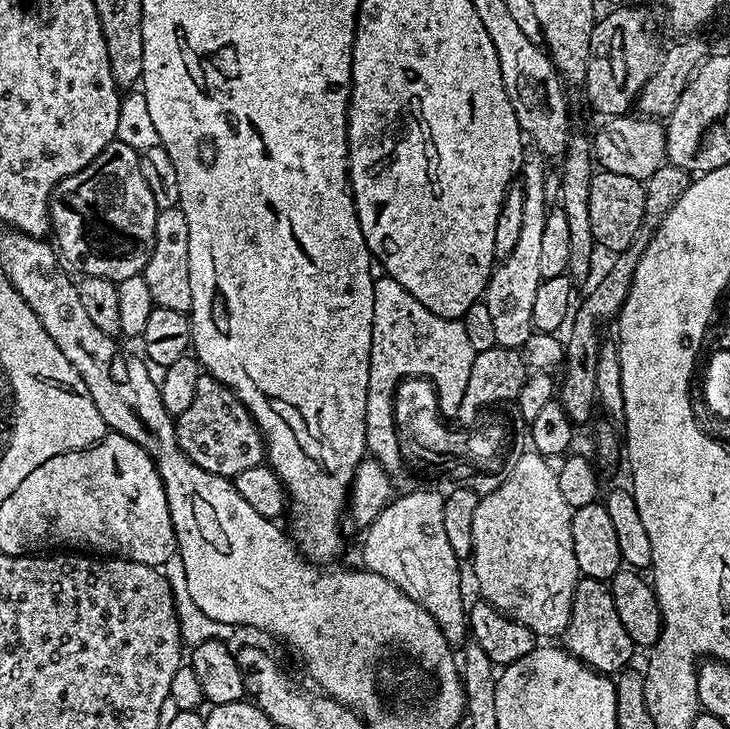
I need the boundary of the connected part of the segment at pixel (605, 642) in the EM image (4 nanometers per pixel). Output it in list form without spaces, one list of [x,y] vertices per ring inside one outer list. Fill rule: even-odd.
[[[589,576],[576,581],[570,622],[562,634],[562,644],[569,654],[584,664],[589,664],[595,672],[619,674],[633,663],[632,639],[630,634],[626,634],[622,621],[618,619],[611,587],[605,581],[595,580]]]

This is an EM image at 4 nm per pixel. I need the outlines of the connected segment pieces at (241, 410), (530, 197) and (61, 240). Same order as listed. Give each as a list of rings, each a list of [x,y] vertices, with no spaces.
[[[201,374],[189,408],[175,417],[174,423],[181,452],[210,474],[233,478],[242,470],[265,463],[266,449],[260,428],[240,399],[213,376]]]
[[[528,154],[524,158],[522,169],[522,230],[518,233],[518,242],[514,250],[503,257],[493,267],[492,277],[484,288],[482,303],[490,310],[494,322],[494,333],[497,345],[503,348],[523,349],[524,343],[533,334],[534,297],[540,285],[540,247],[542,247],[542,229],[546,227],[546,214],[550,207],[548,192],[544,189],[544,164],[539,155]]]
[[[115,139],[111,144],[107,144],[83,170],[73,176],[67,176],[65,180],[59,180],[53,188],[48,199],[50,232],[53,237],[56,235],[54,244],[63,263],[73,273],[117,282],[143,273],[146,262],[154,250],[158,209],[154,202],[154,194],[150,194],[146,186],[140,158],[139,151]]]

